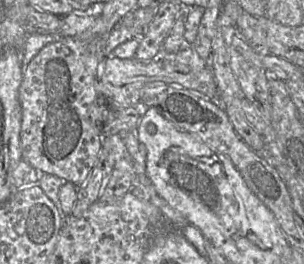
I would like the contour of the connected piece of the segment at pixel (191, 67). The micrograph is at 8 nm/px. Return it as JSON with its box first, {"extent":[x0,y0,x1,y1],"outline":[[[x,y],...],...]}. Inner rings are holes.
{"extent":[98,45,217,107],"outline":[[[184,45],[175,54],[159,53],[151,60],[140,60],[136,57],[122,59],[114,55],[106,56],[101,68],[98,92],[111,107],[132,107],[141,103],[140,91],[150,83],[179,86],[199,92],[211,100],[217,98],[216,79],[212,68],[189,45]]]}

